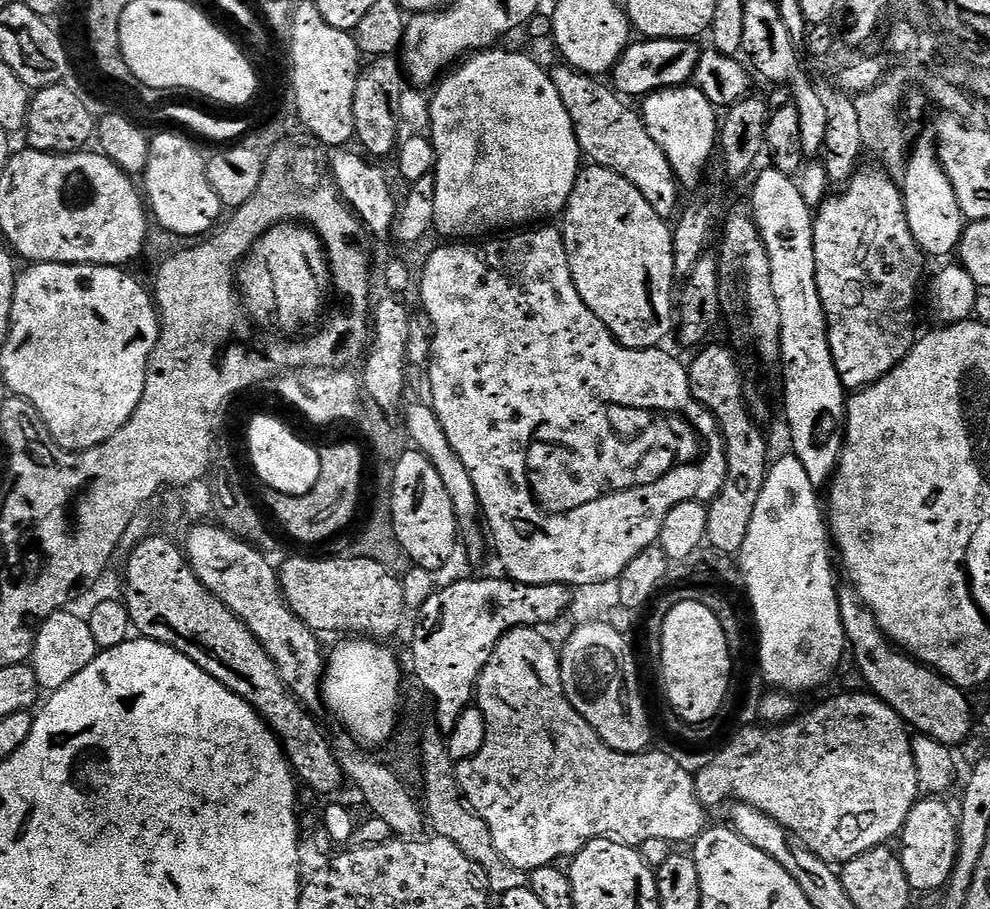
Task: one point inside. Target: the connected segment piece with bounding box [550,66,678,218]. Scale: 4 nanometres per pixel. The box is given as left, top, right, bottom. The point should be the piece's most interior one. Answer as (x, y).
(607, 131)

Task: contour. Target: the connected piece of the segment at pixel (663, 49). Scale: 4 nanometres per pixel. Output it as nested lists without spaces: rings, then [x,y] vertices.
[[[637,39],[629,43],[610,73],[611,87],[621,97],[643,98],[663,88],[679,88],[693,79],[698,51],[691,39],[653,40]]]

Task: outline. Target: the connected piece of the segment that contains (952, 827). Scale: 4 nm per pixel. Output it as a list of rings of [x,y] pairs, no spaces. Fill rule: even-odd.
[[[920,798],[904,817],[904,826],[898,837],[898,859],[909,889],[916,892],[932,892],[943,886],[957,865],[958,820],[940,798]]]

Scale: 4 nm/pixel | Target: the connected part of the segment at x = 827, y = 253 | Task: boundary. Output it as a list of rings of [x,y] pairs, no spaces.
[[[876,168],[857,171],[843,185],[844,192],[832,196],[815,213],[812,222],[812,260],[816,296],[828,321],[828,349],[840,385],[846,390],[859,390],[878,382],[910,354],[918,339],[916,295],[924,276],[925,253],[920,251],[908,230],[904,198],[894,181]]]

